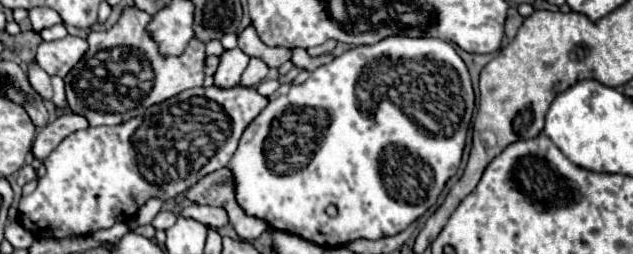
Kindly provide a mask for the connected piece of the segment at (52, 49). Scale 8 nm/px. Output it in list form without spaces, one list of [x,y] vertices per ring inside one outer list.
[[[67,35],[61,41],[51,41],[51,43],[41,43],[37,47],[35,63],[47,73],[47,75],[59,75],[65,77],[71,67],[83,57],[87,51],[87,41],[81,37]]]

